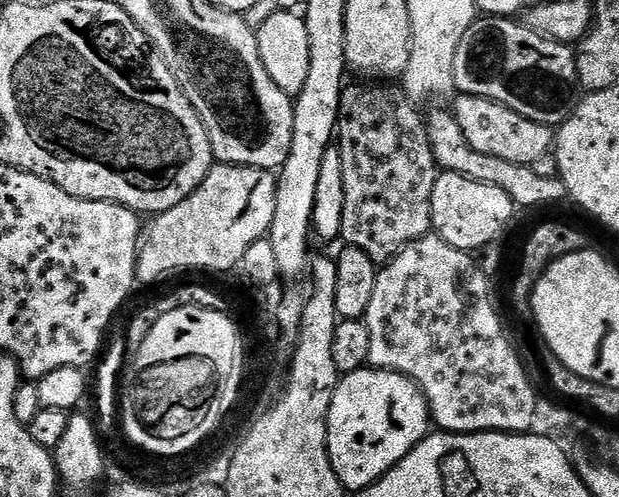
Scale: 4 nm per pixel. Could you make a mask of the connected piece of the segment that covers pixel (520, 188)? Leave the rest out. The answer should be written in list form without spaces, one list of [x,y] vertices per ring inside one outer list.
[[[441,105],[434,106],[430,115],[427,115],[427,128],[429,130],[429,145],[433,150],[433,157],[441,171],[450,171],[459,173],[459,177],[467,177],[471,181],[483,181],[487,185],[495,185],[495,189],[503,189],[507,197],[518,207],[541,207],[544,203],[557,203],[562,198],[566,198],[567,192],[565,186],[561,184],[560,178],[539,177],[534,173],[530,165],[519,165],[515,161],[502,161],[499,157],[487,157],[487,153],[479,153],[467,145],[463,137],[463,129],[453,119],[452,110],[441,108]]]

